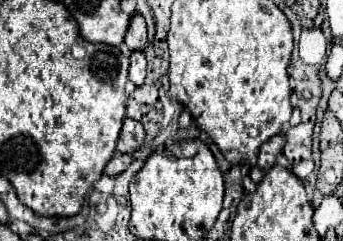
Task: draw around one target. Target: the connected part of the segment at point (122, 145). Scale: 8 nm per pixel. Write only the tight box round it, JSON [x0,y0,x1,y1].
[118,119,144,153]

